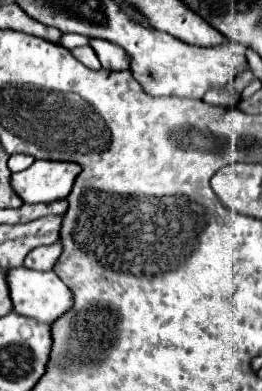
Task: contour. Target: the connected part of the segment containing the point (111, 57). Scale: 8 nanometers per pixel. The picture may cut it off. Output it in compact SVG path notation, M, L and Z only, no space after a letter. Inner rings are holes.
M89 38L89 44L97 52L103 68L111 68L111 70L127 70L129 68L129 56L125 54L125 50L121 46L101 40L101 38Z

